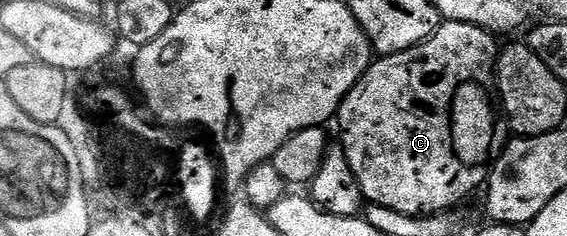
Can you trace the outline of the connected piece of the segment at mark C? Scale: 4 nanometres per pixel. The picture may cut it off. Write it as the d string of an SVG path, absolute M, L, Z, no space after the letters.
M444 21L436 30L433 37L427 37L420 45L413 49L407 49L401 53L395 53L389 57L380 57L373 60L365 71L360 82L344 96L344 102L340 105L338 122L340 121L340 141L346 159L350 163L350 171L358 179L358 187L362 187L362 195L365 202L372 202L382 207L392 208L404 215L427 216L449 212L456 207L462 199L474 192L486 179L488 165L499 149L498 125L496 113L492 109L490 91L495 84L496 63L498 60L497 38L486 29L479 29L470 23L458 23L457 21Z

